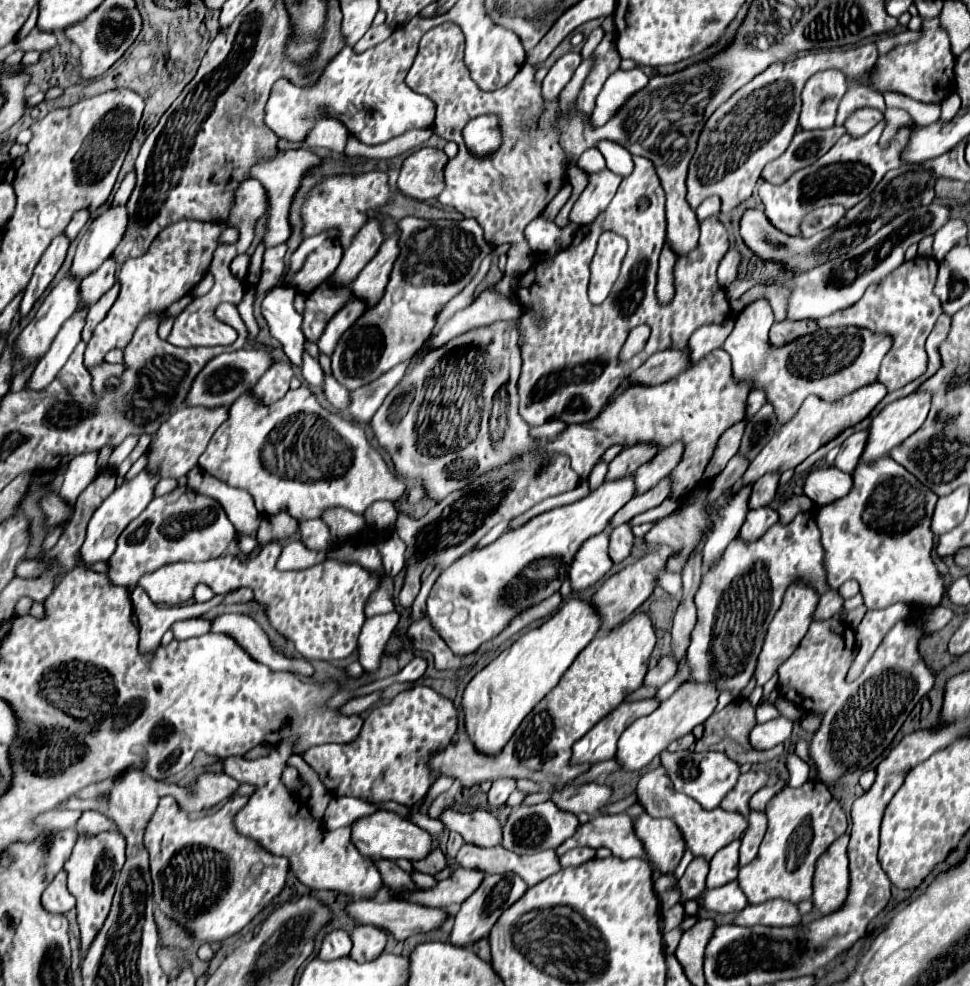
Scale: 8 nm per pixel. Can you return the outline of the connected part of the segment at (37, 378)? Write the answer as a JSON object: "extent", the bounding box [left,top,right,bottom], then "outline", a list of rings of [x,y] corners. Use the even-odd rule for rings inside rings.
{"extent":[28,307,88,391],"outline":[[[78,307],[76,313],[62,325],[62,329],[54,337],[50,349],[38,361],[32,377],[28,379],[30,389],[34,389],[34,391],[44,389],[46,385],[50,385],[54,381],[56,373],[64,367],[64,363],[72,355],[74,347],[80,343],[80,333],[82,333],[82,325],[86,321],[86,313],[88,313],[88,307]]]}

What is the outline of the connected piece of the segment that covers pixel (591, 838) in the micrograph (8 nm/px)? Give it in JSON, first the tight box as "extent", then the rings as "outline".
{"extent":[556,813,648,861],"outline":[[[626,813],[592,817],[588,823],[580,825],[578,831],[556,849],[556,853],[562,857],[562,853],[574,847],[608,847],[612,855],[622,861],[630,857],[648,861],[644,845],[634,833],[634,821]]]}

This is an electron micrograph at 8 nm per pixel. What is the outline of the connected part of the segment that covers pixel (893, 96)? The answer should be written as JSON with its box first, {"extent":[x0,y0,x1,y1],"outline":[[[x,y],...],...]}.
{"extent":[884,93,940,127],"outline":[[[886,93],[884,101],[886,101],[886,107],[898,107],[898,109],[908,111],[918,127],[930,125],[930,123],[940,119],[940,107],[938,105],[918,103],[910,97],[904,97],[904,95],[898,95],[898,93]]]}

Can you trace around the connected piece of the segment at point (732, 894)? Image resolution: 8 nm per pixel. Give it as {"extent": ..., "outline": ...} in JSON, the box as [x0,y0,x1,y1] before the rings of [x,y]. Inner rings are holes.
{"extent":[702,881,748,913],"outline":[[[736,881],[720,887],[720,889],[706,889],[702,895],[702,901],[706,909],[716,911],[716,913],[738,913],[742,911],[748,901],[742,889],[738,887]]]}

